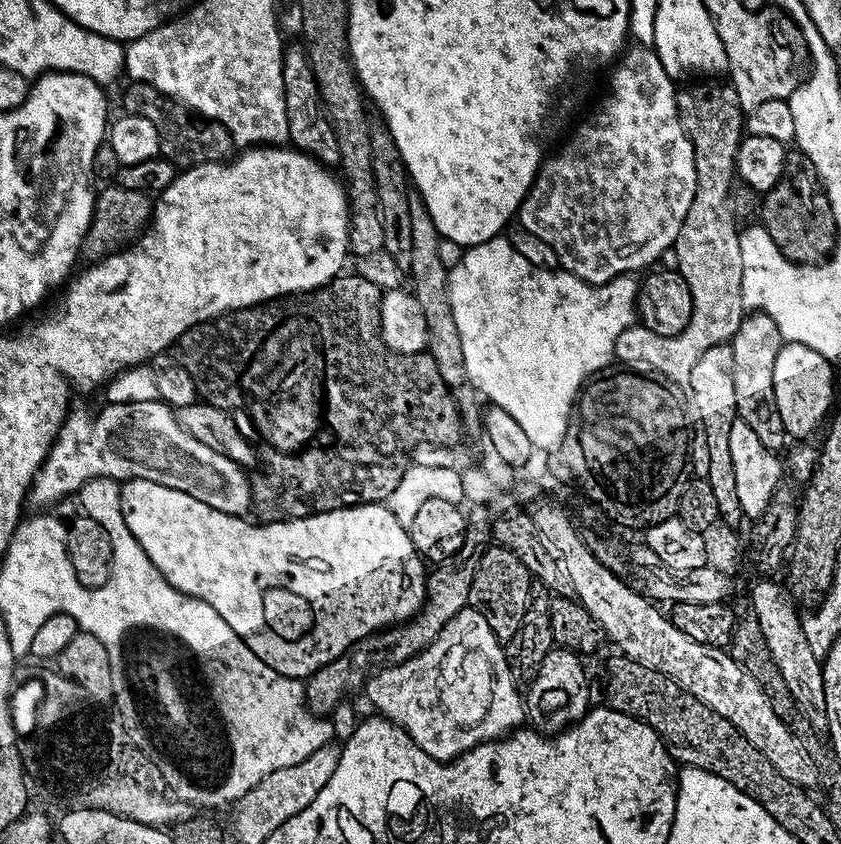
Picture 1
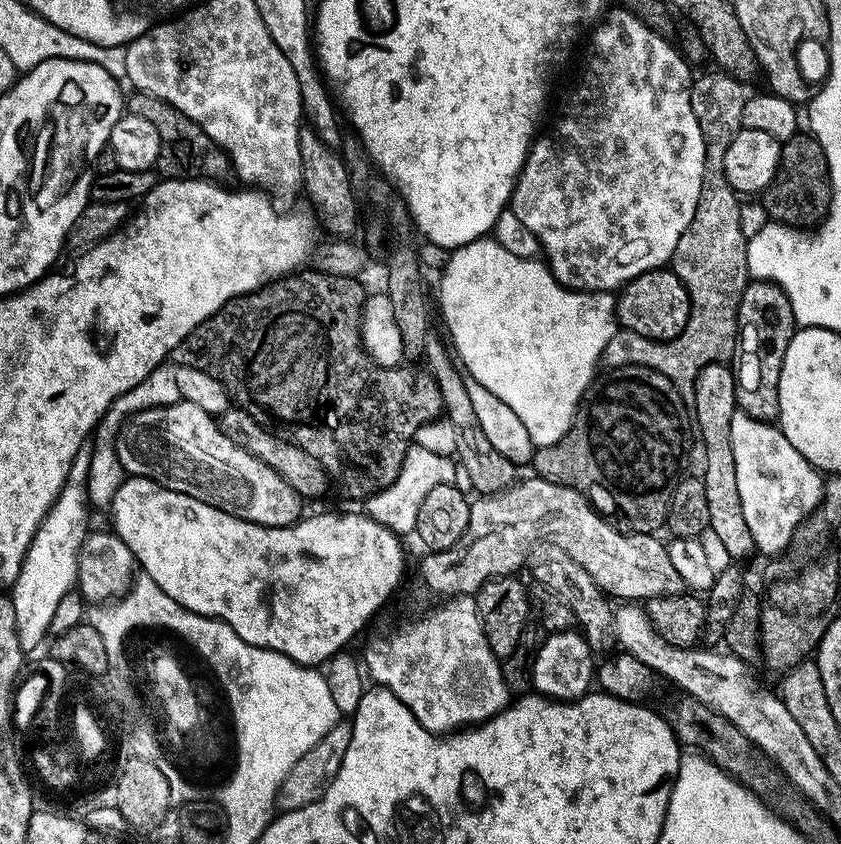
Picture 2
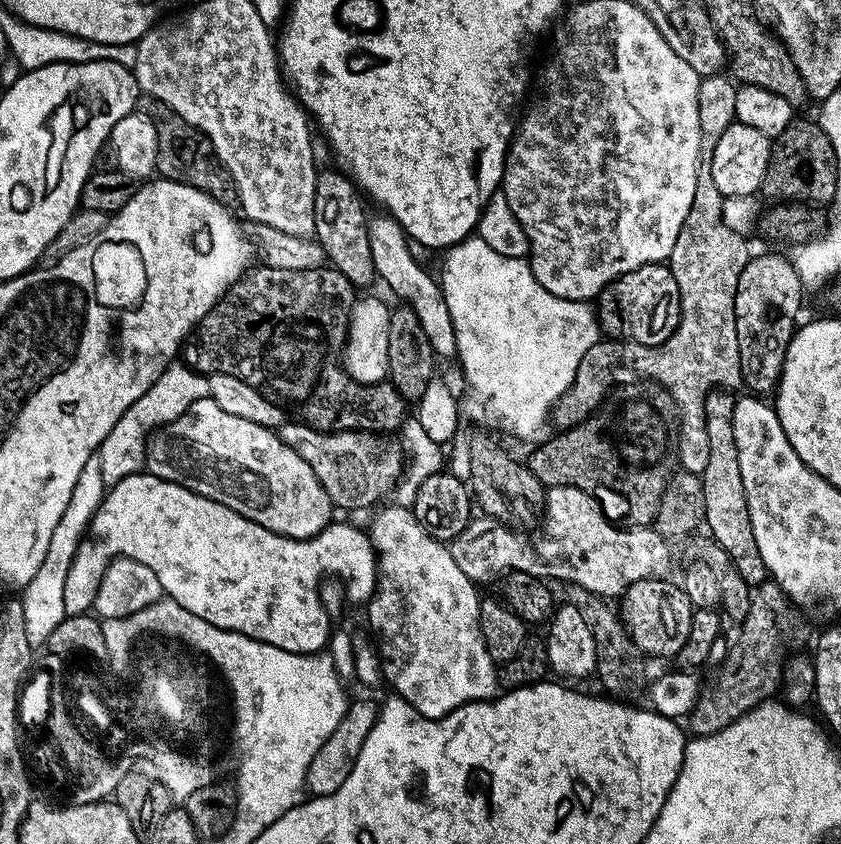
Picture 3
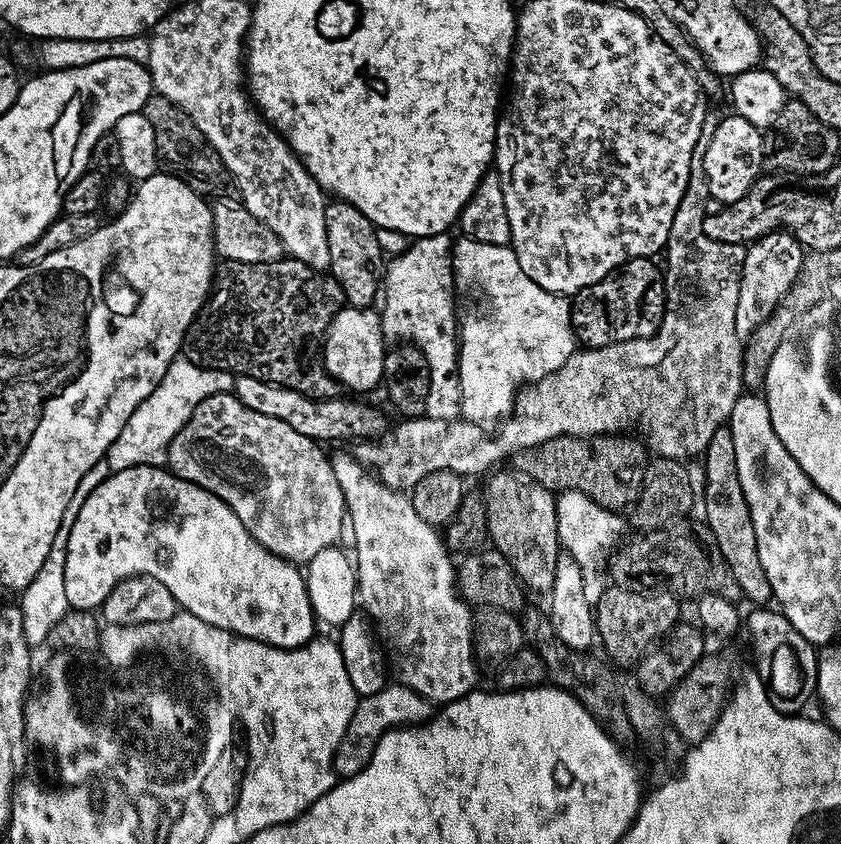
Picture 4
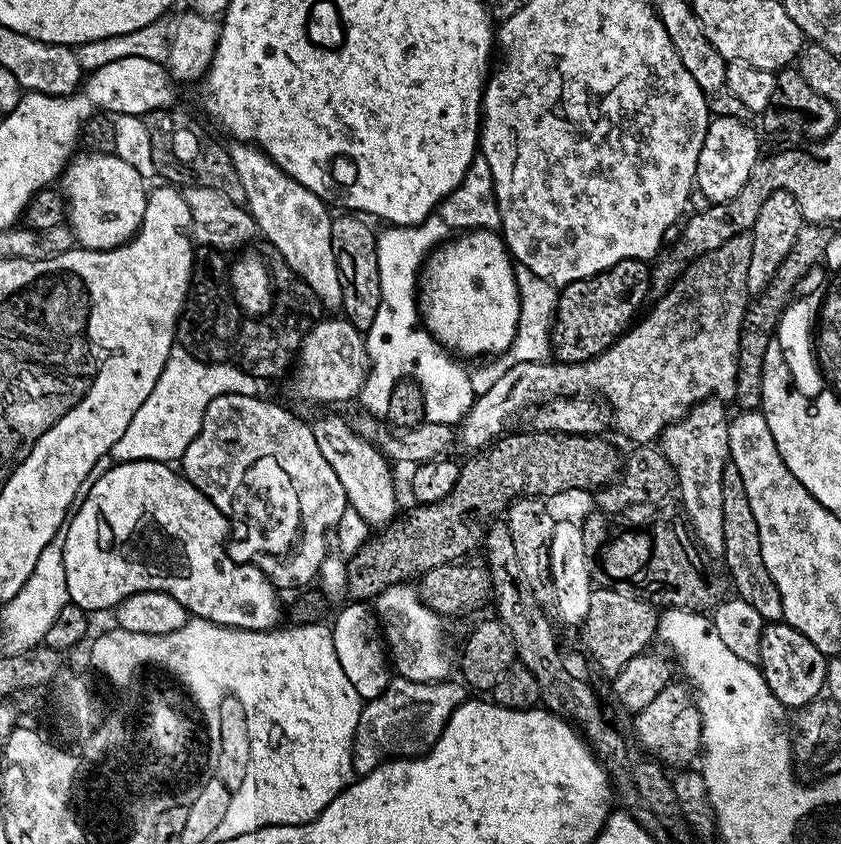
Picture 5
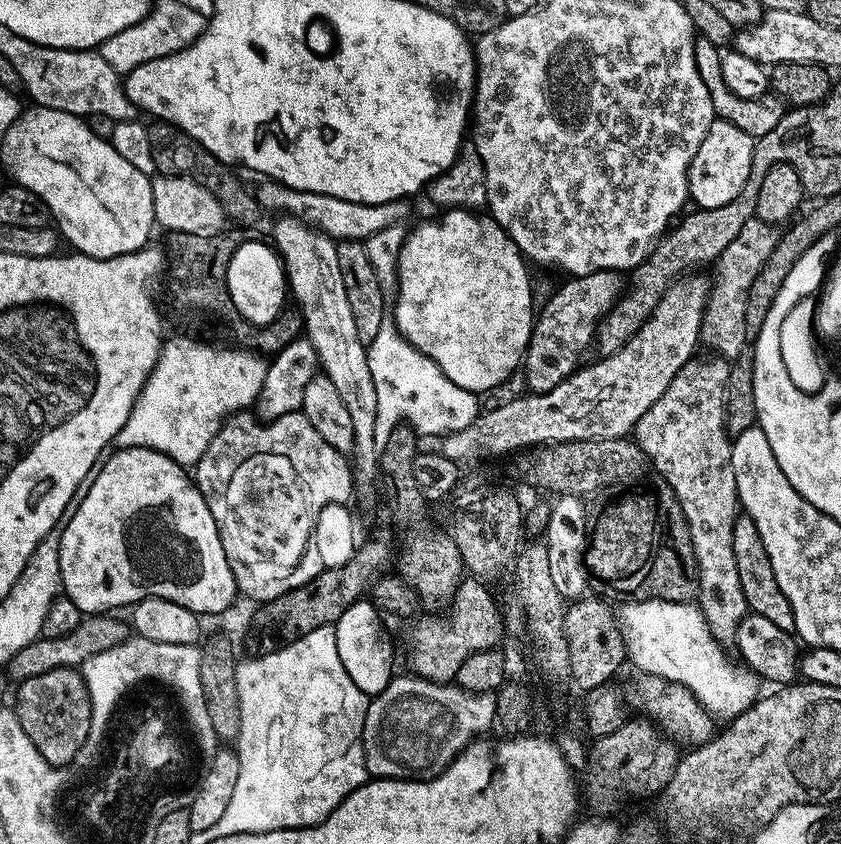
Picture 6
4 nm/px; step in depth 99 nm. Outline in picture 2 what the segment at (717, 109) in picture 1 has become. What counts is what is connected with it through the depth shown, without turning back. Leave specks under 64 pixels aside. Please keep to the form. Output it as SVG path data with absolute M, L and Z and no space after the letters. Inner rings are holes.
M711 70L705 76L697 75L692 82L692 93L690 94L690 102L694 106L694 118L698 118L698 126L702 130L702 138L706 142L706 170L704 171L704 177L702 178L702 194L698 198L698 210L694 210L694 218L690 222L690 226L686 226L686 234L682 234L682 238L678 238L678 246L674 250L670 261L671 271L676 273L678 279L680 279L686 286L688 291L688 301L690 302L690 314L688 315L688 321L686 326L682 330L682 334L678 334L673 340L667 342L662 340L651 340L645 336L634 336L629 335L627 337L628 341L624 341L623 338L617 338L612 341L607 352L604 353L602 360L606 365L616 364L615 366L627 366L629 364L638 364L646 368L653 368L658 370L662 374L666 374L666 378L670 378L674 383L676 383L677 388L684 390L689 386L695 384L696 376L701 372L706 366L711 364L723 364L725 362L731 361L733 357L737 355L738 352L738 329L736 326L736 319L738 318L738 306L742 302L742 294L746 290L746 286L750 283L750 277L748 274L748 263L746 262L746 250L748 249L748 242L746 239L746 231L740 225L740 204L738 201L738 194L730 186L730 182L726 178L724 173L724 159L726 158L726 149L730 146L730 142L734 138L734 134L739 132L742 122L742 106L746 99L746 91L744 92L745 85L741 81L737 80L734 76L729 76L720 70Z

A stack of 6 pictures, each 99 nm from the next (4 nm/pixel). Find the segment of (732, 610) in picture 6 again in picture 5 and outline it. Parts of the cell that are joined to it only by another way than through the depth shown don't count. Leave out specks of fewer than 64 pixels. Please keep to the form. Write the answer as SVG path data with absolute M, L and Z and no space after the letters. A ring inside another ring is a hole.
M719 399L704 400L695 404L680 420L664 429L658 447L676 472L678 496L684 503L682 509L690 531L701 549L709 557L724 555L722 538L722 470L730 462L728 450L728 426L730 413Z

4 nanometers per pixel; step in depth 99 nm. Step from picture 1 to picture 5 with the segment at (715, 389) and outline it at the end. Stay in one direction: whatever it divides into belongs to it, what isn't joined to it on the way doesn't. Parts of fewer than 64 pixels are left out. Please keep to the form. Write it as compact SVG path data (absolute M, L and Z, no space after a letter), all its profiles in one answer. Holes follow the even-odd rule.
M729 462L726 470L722 470L722 538L724 539L724 555L722 563L728 567L731 587L739 599L750 602L758 614L766 622L783 621L782 594L778 594L778 586L774 586L774 578L770 578L766 563L762 560L762 545L758 532L757 519L750 510L750 501L743 488L742 475L738 466Z

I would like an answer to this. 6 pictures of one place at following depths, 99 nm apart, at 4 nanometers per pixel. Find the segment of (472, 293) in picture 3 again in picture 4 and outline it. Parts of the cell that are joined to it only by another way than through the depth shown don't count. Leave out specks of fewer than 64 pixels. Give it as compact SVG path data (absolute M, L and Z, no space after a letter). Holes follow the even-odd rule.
M460 238L452 246L452 271L462 289L473 292L480 301L458 324L458 363L460 366L460 416L475 424L496 422L511 413L518 395L516 384L535 382L558 370L566 358L577 351L576 333L572 331L572 306L563 296L542 290L538 282L530 282L518 266L518 258L510 246L490 246Z

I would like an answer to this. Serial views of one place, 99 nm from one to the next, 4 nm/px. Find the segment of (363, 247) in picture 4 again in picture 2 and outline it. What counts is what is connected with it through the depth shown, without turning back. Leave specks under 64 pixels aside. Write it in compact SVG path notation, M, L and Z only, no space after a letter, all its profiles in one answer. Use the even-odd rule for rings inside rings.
M304 126L300 130L300 149L304 159L303 195L312 199L311 207L318 217L319 223L336 238L352 238L356 235L356 208L352 205L354 189L348 168L344 165L343 155L337 149L326 146L322 138L314 134L314 130Z

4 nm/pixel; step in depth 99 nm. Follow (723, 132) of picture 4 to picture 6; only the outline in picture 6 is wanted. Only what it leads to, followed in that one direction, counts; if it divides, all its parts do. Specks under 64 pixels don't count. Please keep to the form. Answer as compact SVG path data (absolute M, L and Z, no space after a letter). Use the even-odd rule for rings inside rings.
M713 119L706 138L702 138L702 146L698 146L698 154L694 154L694 162L690 162L688 194L691 203L694 202L696 208L713 208L726 206L726 202L738 198L738 190L746 186L755 149L756 140L746 134L746 130L738 130L738 126L725 120Z

